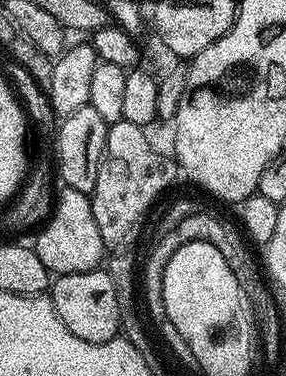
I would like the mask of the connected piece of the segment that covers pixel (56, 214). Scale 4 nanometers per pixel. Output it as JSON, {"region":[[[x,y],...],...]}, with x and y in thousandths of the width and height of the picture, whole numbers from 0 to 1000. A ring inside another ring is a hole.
{"region":[[[220,495],[199,511],[185,561],[112,638],[119,670],[154,694],[178,734],[248,731],[325,721],[364,676],[350,609],[336,609],[336,577],[322,577],[315,521],[297,508],[269,508]],[[136,622],[136,625],[133,625]],[[133,625],[133,628],[126,628]]]}

